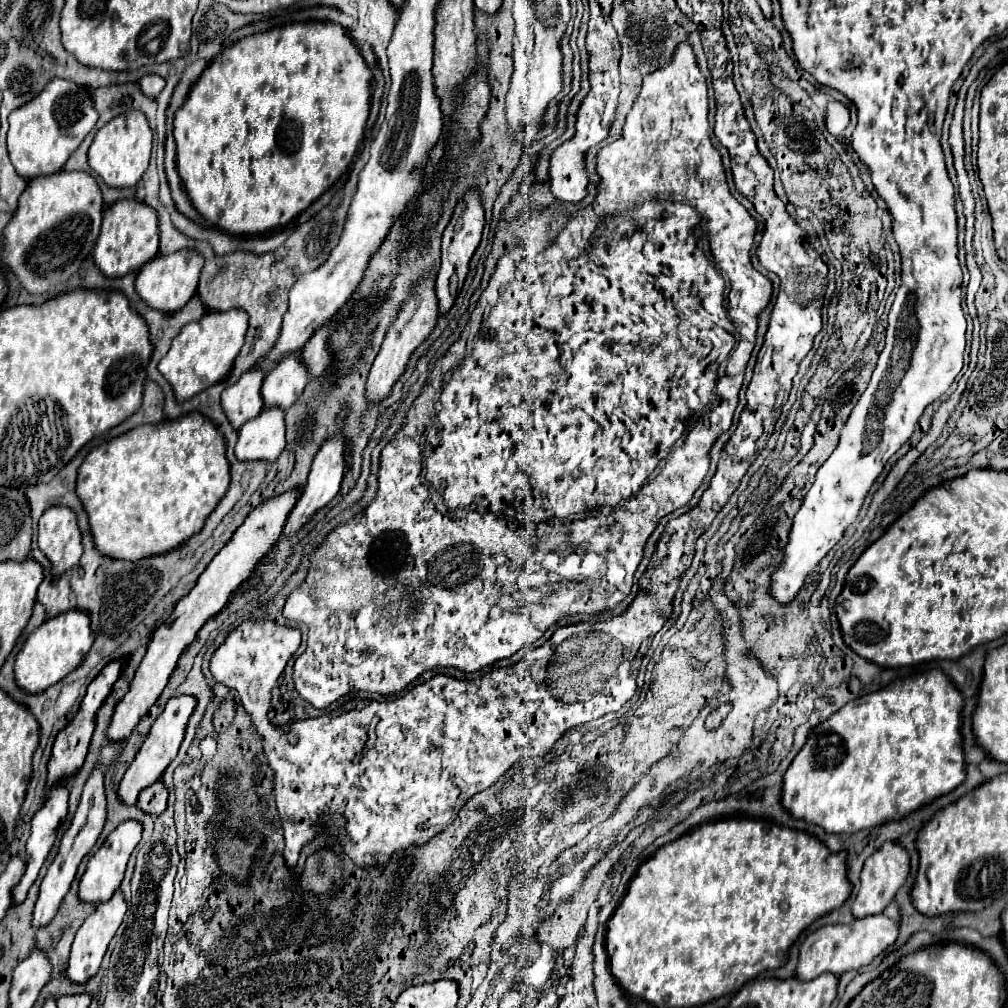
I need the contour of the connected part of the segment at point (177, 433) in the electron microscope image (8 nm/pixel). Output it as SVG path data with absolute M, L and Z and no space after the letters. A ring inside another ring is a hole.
M188 413L158 425L140 425L116 439L92 449L78 469L76 493L88 513L94 545L112 559L138 561L150 555L168 553L198 533L230 485L226 443L216 425L200 415Z

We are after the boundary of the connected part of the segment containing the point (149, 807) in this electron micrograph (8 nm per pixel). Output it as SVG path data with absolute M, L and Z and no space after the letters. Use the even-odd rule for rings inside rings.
M156 781L154 785L150 785L150 787L146 787L146 789L140 791L136 805L144 813L160 815L166 809L166 801L168 801L168 791L166 791L166 787L164 787L162 781Z

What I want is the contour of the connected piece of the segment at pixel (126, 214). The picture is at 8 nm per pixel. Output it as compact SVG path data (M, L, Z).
M136 199L116 201L104 211L102 231L94 247L94 263L106 277L124 277L138 271L158 255L158 215L146 203Z

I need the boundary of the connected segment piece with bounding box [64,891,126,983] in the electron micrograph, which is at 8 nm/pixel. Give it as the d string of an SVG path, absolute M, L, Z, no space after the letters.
M116 891L114 897L106 903L100 903L96 907L96 911L84 921L84 925L78 929L76 933L76 939L72 943L72 951L70 951L70 959L68 959L68 967L64 971L64 975L72 981L72 983L86 983L90 977L96 975L96 971L100 969L100 963L102 963L102 957L108 949L108 943L112 941L116 929L120 927L122 919L124 919L124 913L126 913L126 901L124 901L124 895L122 891Z

